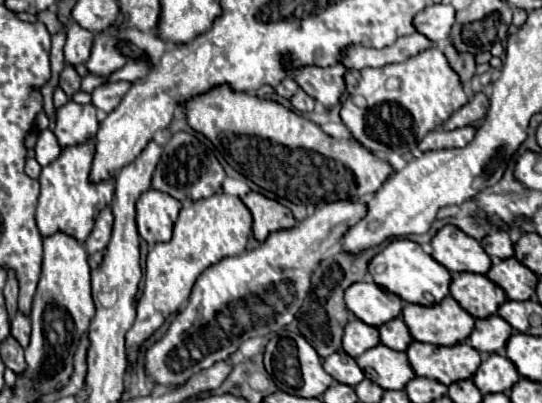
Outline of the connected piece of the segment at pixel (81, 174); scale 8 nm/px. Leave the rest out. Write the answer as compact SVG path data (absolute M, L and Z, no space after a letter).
M93 143L77 145L77 147L67 147L63 153L51 161L47 167L43 167L39 175L41 183L41 195L39 195L39 205L35 211L35 221L41 237L55 235L57 231L71 235L77 239L81 245L85 245L85 239L89 237L97 213L111 205L113 201L113 181L101 181L97 185L89 183L89 169L93 161Z

